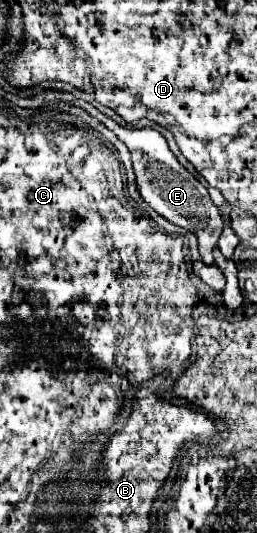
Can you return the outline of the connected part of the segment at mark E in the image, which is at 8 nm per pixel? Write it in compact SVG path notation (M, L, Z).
M114 126L114 134L126 144L132 154L132 166L136 174L136 186L140 196L148 206L152 206L158 214L162 214L168 222L186 228L196 234L200 244L202 262L212 264L212 248L216 248L216 240L224 228L222 216L218 208L212 204L208 190L192 176L172 154L166 138L154 128L132 128L132 126Z

